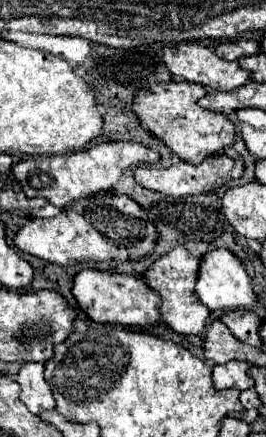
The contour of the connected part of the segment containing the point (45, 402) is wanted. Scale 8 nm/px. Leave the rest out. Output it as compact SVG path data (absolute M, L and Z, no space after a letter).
M27 362L23 364L17 382L21 386L21 402L33 412L41 414L43 410L55 410L53 394L43 380L43 364L39 362Z

